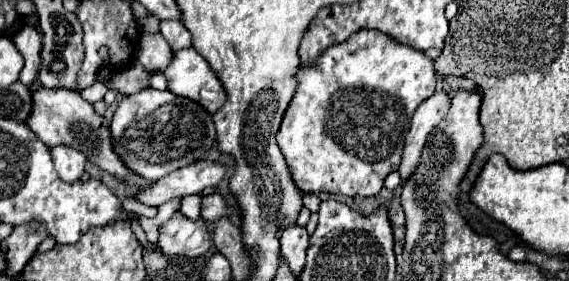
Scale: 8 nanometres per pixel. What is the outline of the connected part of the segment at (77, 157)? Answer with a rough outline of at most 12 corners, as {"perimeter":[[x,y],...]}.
{"perimeter":[[73,147],[51,149],[63,181],[79,181],[85,155]]}

